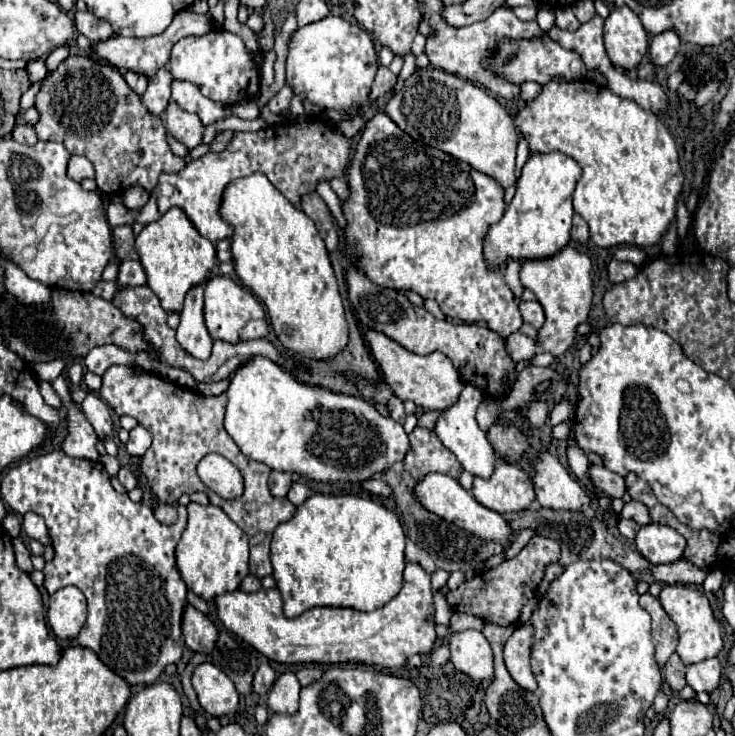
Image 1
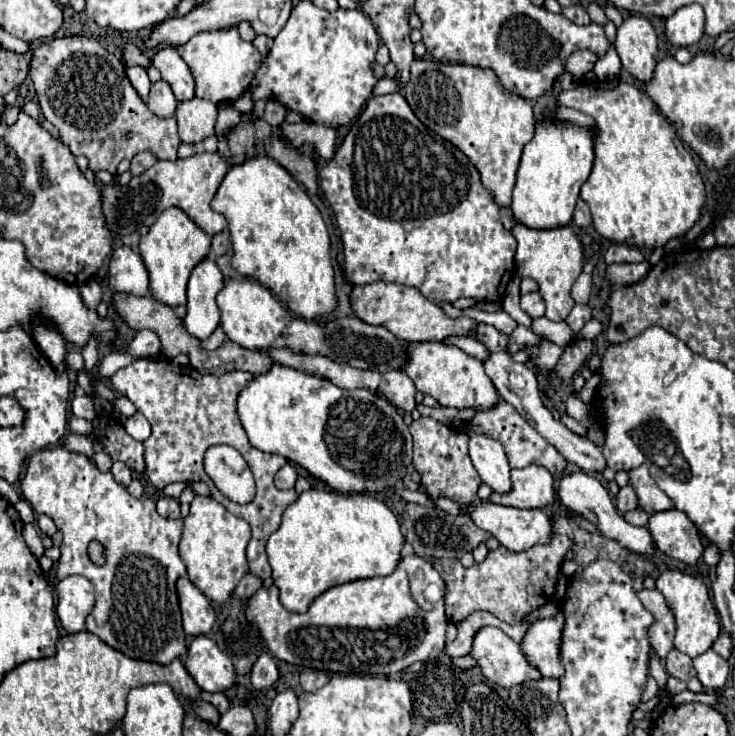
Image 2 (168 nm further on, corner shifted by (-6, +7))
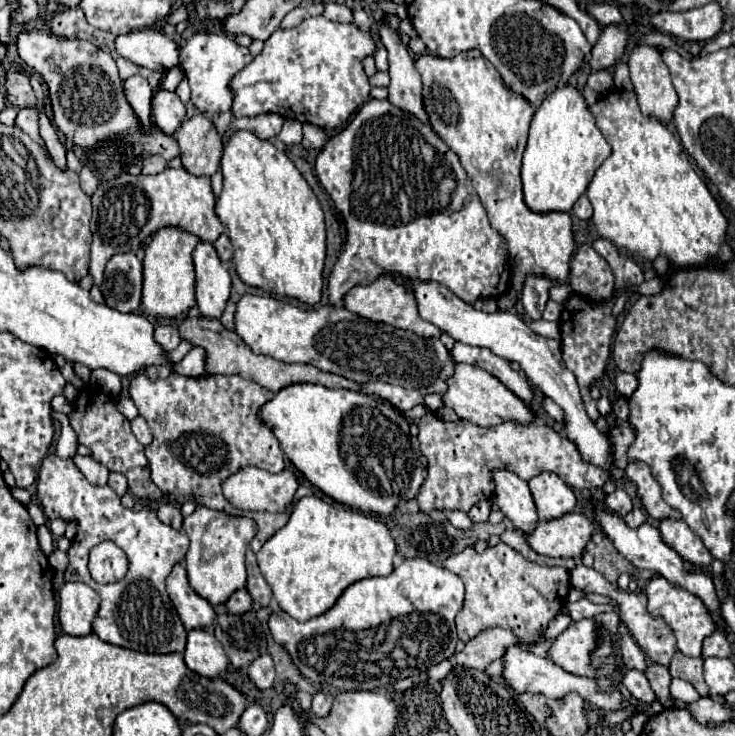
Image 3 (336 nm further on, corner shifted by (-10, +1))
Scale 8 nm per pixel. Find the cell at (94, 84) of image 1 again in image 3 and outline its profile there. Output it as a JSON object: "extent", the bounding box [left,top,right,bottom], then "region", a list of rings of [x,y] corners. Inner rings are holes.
{"extent":[16,27,180,161],"region":[[[22,27],[16,35],[16,47],[20,59],[46,81],[54,109],[54,123],[72,145],[94,147],[106,139],[118,139],[118,145],[128,157],[162,155],[166,161],[170,161],[180,153],[174,137],[164,135],[156,127],[152,127],[148,133],[140,129],[140,123],[124,97],[122,81],[110,53],[84,39],[60,39],[48,31],[26,27]]]}

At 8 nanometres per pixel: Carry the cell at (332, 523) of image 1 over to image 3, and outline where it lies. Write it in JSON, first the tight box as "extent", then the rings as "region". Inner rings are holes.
{"extent":[256,495,396,621],"region":[[[312,495],[294,503],[286,525],[262,545],[256,559],[280,609],[296,621],[308,621],[334,607],[348,585],[366,577],[390,575],[394,555],[396,543],[378,517],[328,505]]]}

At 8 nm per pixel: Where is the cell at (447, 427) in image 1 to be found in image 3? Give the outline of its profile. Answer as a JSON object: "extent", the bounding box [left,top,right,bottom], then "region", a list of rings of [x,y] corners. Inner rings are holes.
{"extent":[494,469,538,535],"region":[[[506,469],[494,471],[494,483],[494,503],[502,509],[502,513],[518,531],[530,535],[538,525],[538,513],[528,483]]]}

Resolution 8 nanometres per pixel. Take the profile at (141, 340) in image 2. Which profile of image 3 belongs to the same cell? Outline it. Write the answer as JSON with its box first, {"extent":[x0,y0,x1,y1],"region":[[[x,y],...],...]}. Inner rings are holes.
{"extent":[156,325,182,351],"region":[[[158,325],[156,327],[156,341],[160,345],[164,345],[164,349],[172,351],[180,345],[182,337],[180,337],[180,331],[174,325]]]}

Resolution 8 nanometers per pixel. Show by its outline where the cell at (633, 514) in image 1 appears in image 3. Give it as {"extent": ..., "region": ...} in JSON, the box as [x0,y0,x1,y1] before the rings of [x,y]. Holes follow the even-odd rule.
{"extent":[604,489,632,517],"region":[[[616,489],[614,493],[604,497],[604,503],[608,507],[608,511],[616,513],[618,517],[624,517],[630,509],[632,509],[632,499],[628,497],[628,493],[624,489]]]}

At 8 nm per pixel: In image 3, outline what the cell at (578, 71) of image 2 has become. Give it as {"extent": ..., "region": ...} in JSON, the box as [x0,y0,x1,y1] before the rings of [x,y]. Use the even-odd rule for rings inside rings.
{"extent":[590,25,630,71],"region":[[[606,25],[602,29],[598,43],[592,49],[590,67],[598,71],[598,69],[608,69],[616,65],[616,61],[624,53],[628,39],[630,39],[630,29],[626,25]]]}

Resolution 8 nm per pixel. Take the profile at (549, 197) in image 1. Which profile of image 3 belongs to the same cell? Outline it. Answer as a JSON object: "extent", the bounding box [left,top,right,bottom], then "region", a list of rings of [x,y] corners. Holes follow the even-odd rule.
{"extent":[522,85,612,211],"region":[[[564,85],[552,91],[536,109],[530,123],[530,135],[522,157],[524,199],[532,211],[570,211],[576,199],[586,191],[596,167],[612,153],[602,131],[590,113],[582,91]]]}

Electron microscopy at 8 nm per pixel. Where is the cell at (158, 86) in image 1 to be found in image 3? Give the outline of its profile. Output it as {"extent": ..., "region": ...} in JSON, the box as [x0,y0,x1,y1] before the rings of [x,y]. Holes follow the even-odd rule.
{"extent":[152,89,186,135],"region":[[[160,89],[154,95],[154,99],[152,99],[152,119],[154,119],[154,125],[162,133],[172,135],[182,125],[184,117],[186,117],[186,107],[178,99],[176,93]]]}

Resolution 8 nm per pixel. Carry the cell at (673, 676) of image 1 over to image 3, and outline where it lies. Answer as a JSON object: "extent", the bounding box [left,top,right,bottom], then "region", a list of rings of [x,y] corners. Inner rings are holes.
{"extent":[670,651,708,695],"region":[[[680,651],[672,657],[672,663],[670,663],[670,675],[672,677],[680,677],[688,683],[694,685],[694,689],[700,693],[700,695],[708,695],[708,687],[706,687],[706,681],[704,681],[704,675],[702,675],[702,657],[686,657],[682,655]]]}

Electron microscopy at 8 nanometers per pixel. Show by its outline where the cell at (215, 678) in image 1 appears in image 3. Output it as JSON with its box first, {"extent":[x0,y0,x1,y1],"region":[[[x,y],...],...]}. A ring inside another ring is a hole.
{"extent":[184,629,228,679],"region":[[[192,629],[188,633],[184,661],[192,671],[210,679],[226,671],[228,665],[222,643],[214,637],[212,629]]]}

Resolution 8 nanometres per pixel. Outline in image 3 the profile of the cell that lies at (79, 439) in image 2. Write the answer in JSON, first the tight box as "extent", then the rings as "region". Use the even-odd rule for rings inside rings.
{"extent":[52,410,76,459],"region":[[[55,410],[52,412],[52,418],[55,421],[61,422],[61,435],[58,439],[58,445],[56,445],[56,453],[64,459],[72,459],[76,455],[76,434],[74,433],[72,427],[66,415],[59,413]]]}

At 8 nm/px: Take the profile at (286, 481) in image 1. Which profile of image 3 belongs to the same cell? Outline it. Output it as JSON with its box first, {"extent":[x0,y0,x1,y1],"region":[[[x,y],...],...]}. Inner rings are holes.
{"extent":[222,467,298,513],"region":[[[244,467],[240,473],[226,479],[222,489],[224,489],[224,497],[240,509],[284,513],[286,507],[292,503],[292,497],[298,489],[298,481],[296,481],[296,475],[288,469],[284,469],[280,473],[268,473],[258,467]]]}

